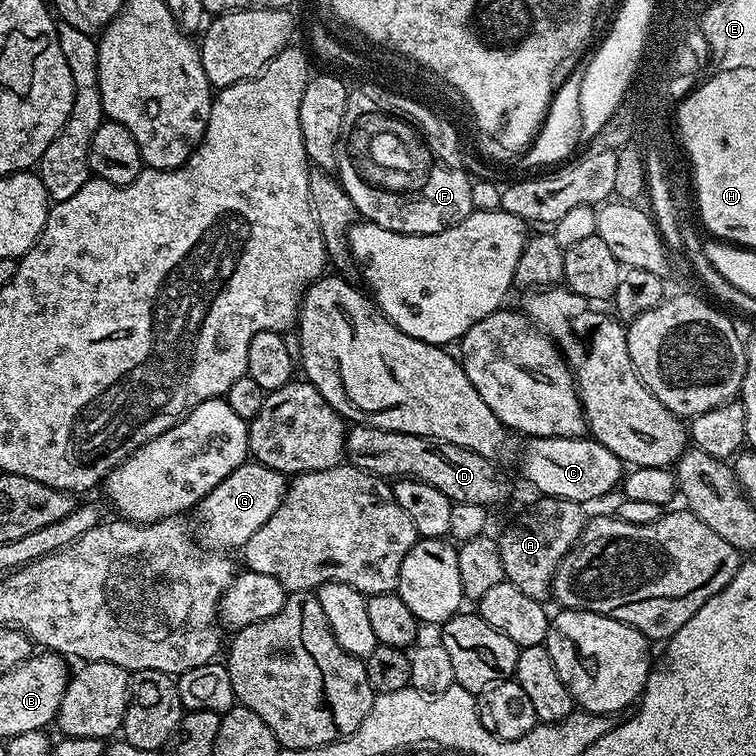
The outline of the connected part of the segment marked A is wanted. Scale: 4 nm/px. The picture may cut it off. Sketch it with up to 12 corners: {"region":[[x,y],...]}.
{"region":[[539,497],[498,536],[505,579],[545,601],[588,521]]}

